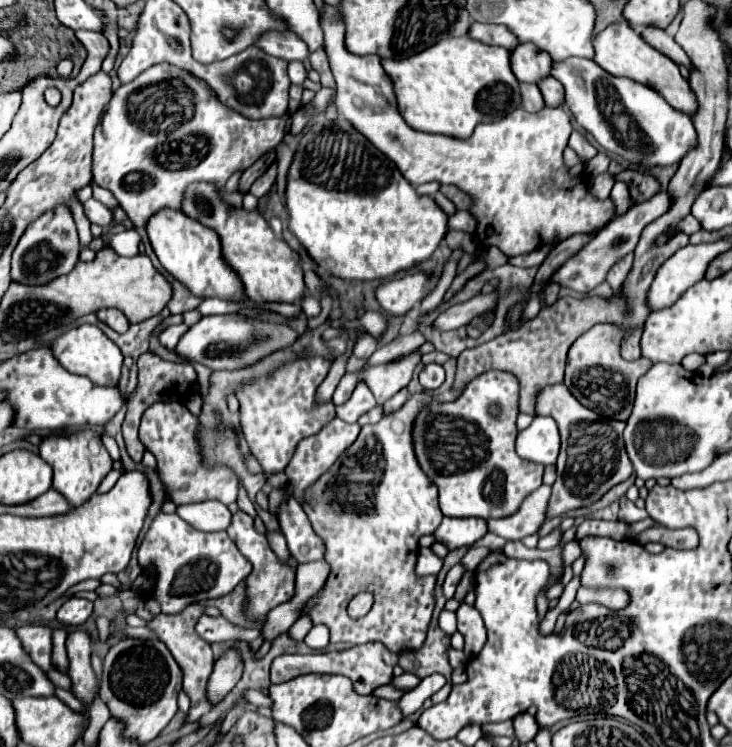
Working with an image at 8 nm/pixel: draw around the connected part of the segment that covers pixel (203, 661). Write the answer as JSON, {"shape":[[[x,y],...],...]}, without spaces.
{"shape":[[[194,604],[194,606],[188,606],[182,614],[158,614],[150,620],[150,628],[156,632],[156,636],[170,648],[172,656],[176,658],[176,662],[180,664],[182,672],[184,672],[184,692],[190,696],[190,712],[186,716],[186,722],[194,722],[194,720],[200,720],[204,714],[208,714],[212,710],[212,704],[208,702],[208,694],[206,694],[206,684],[208,684],[208,678],[212,674],[212,662],[214,662],[214,656],[212,656],[212,648],[208,642],[204,642],[196,632],[194,632],[194,624],[196,620],[204,614],[206,606],[200,606],[200,604]]]}

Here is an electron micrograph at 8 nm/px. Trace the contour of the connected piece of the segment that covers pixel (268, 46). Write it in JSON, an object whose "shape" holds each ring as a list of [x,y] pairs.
{"shape":[[[270,32],[262,34],[256,40],[258,48],[266,50],[266,54],[282,58],[282,60],[306,60],[310,56],[308,44],[302,42],[294,32]]]}

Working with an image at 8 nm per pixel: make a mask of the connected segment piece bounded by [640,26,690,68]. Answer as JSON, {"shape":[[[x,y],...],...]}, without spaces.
{"shape":[[[646,26],[646,28],[640,30],[640,34],[642,34],[642,38],[644,38],[650,46],[654,46],[658,52],[666,54],[666,56],[672,58],[676,64],[684,64],[686,68],[690,68],[690,62],[688,62],[688,58],[686,58],[686,52],[676,44],[672,32],[662,30],[662,28],[654,28],[654,26]]]}

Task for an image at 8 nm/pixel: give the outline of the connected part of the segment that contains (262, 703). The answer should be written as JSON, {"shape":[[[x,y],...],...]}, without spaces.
{"shape":[[[248,690],[248,692],[244,694],[244,698],[250,700],[250,704],[254,704],[254,706],[258,706],[258,708],[272,708],[272,700],[270,700],[268,696],[260,694],[258,690]]]}

